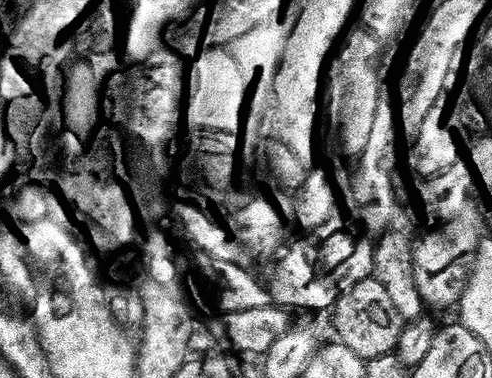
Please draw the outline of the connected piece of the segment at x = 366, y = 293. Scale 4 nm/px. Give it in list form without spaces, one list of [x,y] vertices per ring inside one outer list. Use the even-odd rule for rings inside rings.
[[[376,276],[360,280],[351,290],[341,294],[332,307],[333,314],[334,326],[332,322],[332,328],[333,331],[335,328],[338,332],[337,341],[352,348],[352,352],[356,352],[356,356],[360,356],[364,360],[389,354],[398,345],[404,320],[400,316],[400,312],[396,312],[396,307],[388,297],[384,284]]]

